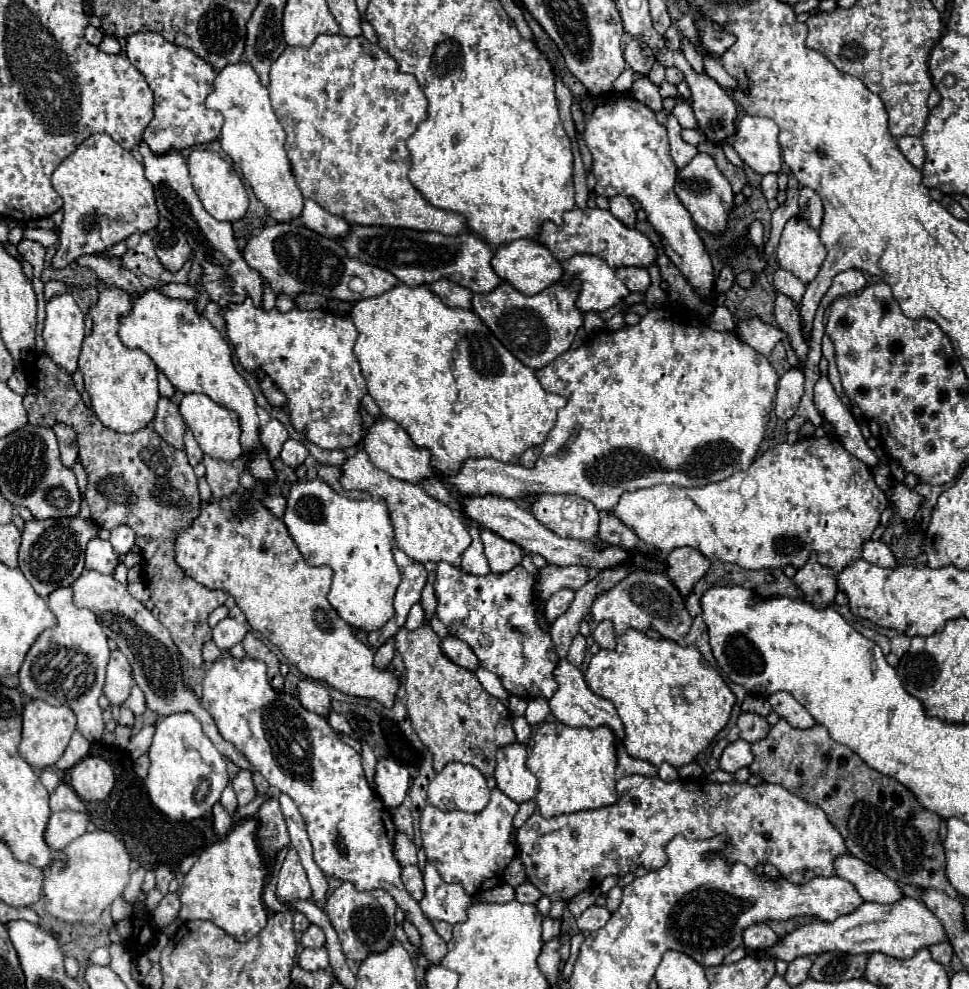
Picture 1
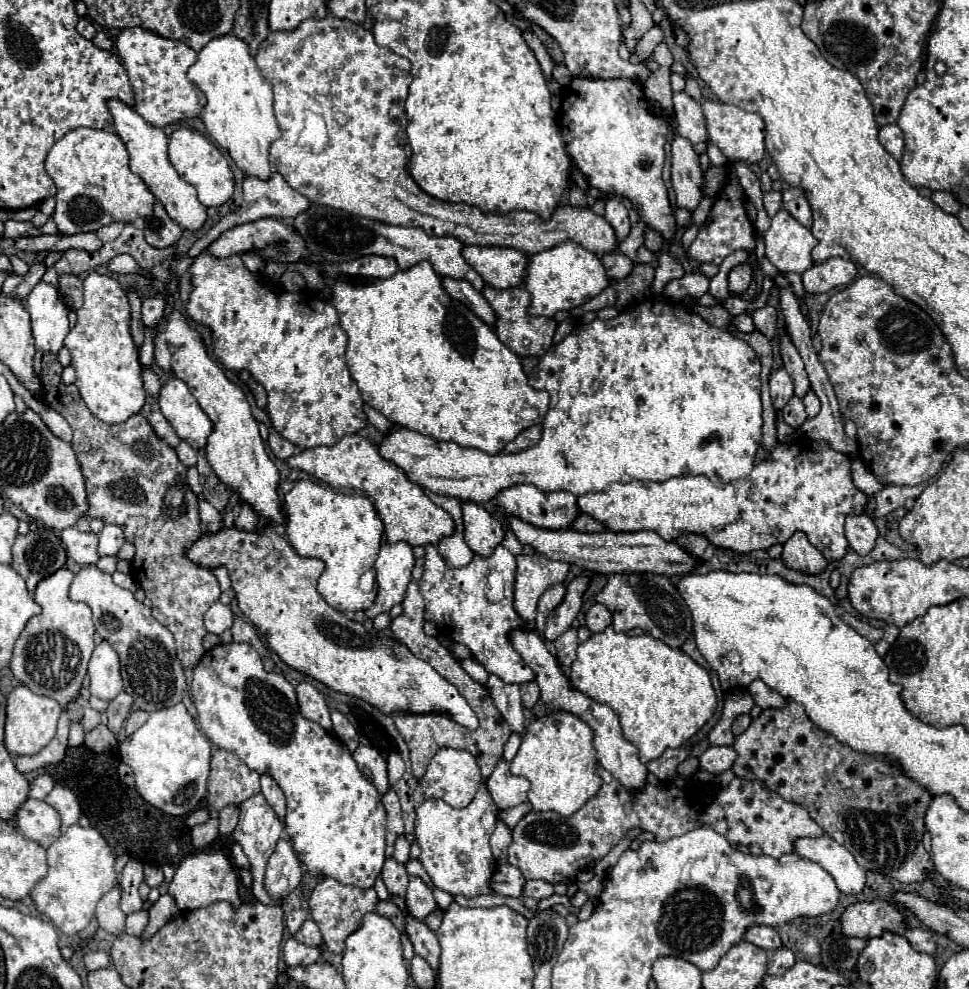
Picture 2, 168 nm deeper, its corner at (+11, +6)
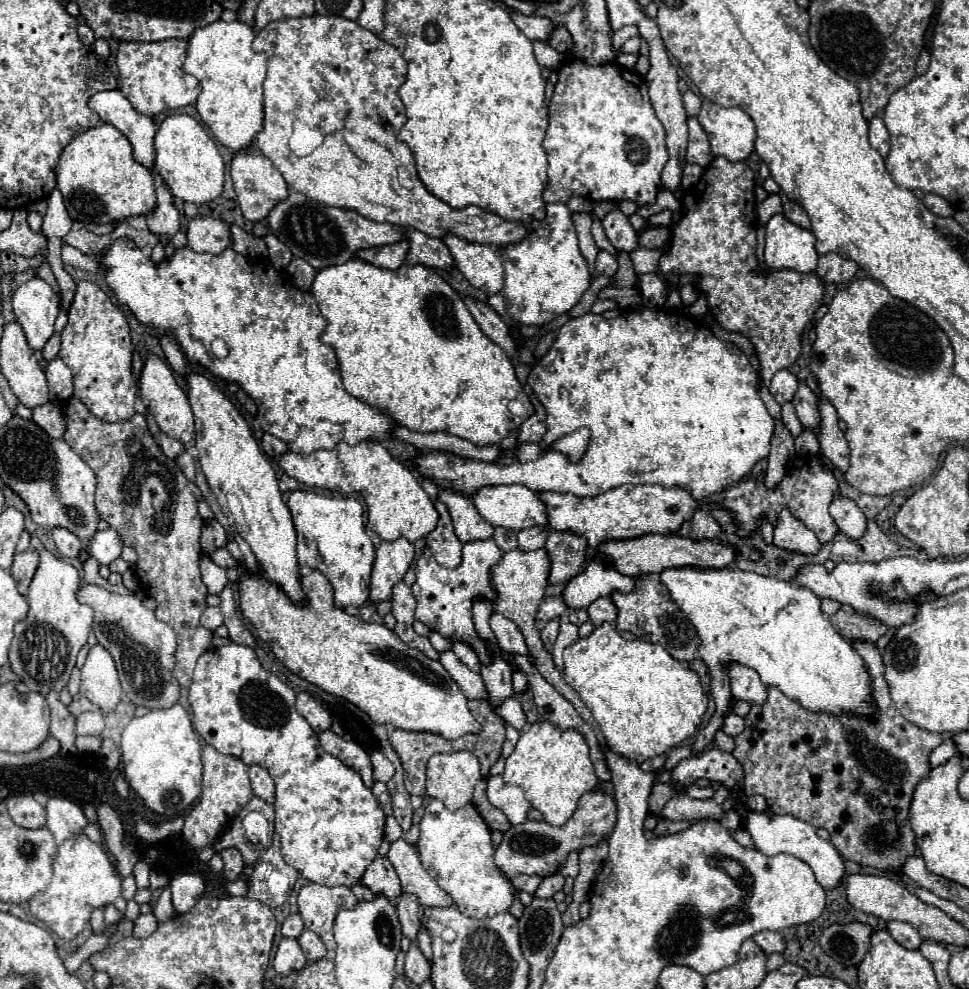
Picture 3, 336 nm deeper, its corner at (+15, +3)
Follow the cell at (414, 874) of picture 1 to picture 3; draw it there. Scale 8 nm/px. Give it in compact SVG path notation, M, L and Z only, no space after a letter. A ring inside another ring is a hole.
M378 856L370 866L368 872L364 874L364 886L368 886L374 894L378 896L386 896L388 900L396 900L402 894L402 886L400 886L400 878L396 874L396 870L392 868L388 858Z

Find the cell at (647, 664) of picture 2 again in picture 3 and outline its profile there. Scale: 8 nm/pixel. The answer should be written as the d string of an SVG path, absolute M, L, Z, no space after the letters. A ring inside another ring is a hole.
M602 624L588 638L580 638L564 650L564 680L580 694L582 702L600 724L610 748L638 764L664 754L668 748L692 736L708 708L708 696L702 692L700 678L692 668L684 668L682 662L674 660L660 644L622 638L610 624Z

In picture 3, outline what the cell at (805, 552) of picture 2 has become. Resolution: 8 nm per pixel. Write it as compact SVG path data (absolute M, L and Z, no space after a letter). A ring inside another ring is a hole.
M782 512L780 520L774 528L774 546L790 550L790 552L800 552L800 554L818 554L820 542L812 530L806 530L800 520L796 520L790 512Z

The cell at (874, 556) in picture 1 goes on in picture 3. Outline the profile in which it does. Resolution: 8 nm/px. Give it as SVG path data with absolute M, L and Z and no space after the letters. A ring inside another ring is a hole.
M836 498L830 504L830 516L838 524L840 532L844 532L850 540L860 540L866 532L866 516L850 498Z

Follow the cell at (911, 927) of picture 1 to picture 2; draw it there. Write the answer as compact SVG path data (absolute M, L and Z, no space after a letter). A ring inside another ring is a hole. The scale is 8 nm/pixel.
M870 901L850 905L842 915L842 931L848 937L878 937L884 931L906 929L902 911L888 901Z

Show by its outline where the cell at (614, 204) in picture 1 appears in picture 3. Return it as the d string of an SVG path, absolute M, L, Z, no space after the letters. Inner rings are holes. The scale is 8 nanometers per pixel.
M618 208L606 214L606 218L602 220L602 226L604 226L604 232L606 232L608 240L612 242L612 246L616 250L634 252L638 248L636 230L628 222L628 216L624 216Z

